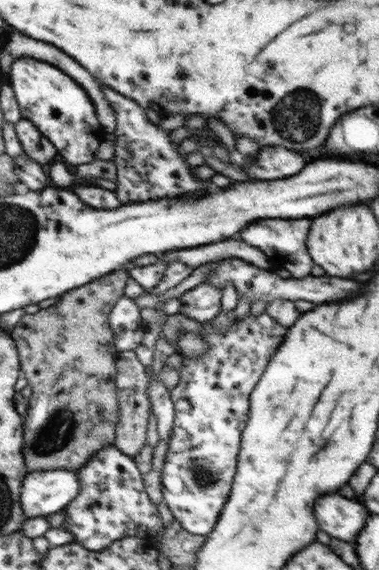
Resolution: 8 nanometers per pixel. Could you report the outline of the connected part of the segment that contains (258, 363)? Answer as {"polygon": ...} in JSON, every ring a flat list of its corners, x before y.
{"polygon":[[265,311,258,315,251,313,245,316,239,323,227,329,227,335,217,335,209,322,211,321,203,323,204,331,198,333,209,348,197,359,183,357,184,364,178,386,170,391,175,417,161,475,163,499,171,510,174,521,183,524,189,532,202,536,213,531,235,480,241,434,248,425,251,414,253,388,288,335,288,328]]}

